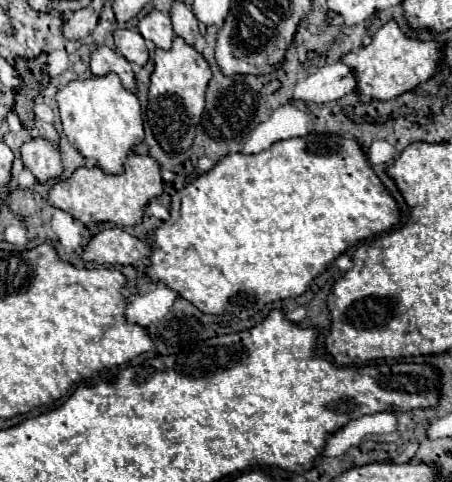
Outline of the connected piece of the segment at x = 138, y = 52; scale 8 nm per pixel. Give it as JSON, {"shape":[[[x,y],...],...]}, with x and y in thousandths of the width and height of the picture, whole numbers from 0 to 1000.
{"shape":[[[259,62],[254,66],[254,95],[259,104],[294,133],[303,137],[321,137],[325,124],[330,124],[330,108],[325,108],[325,95],[321,95],[321,83],[308,66],[294,66],[294,62]]]}

